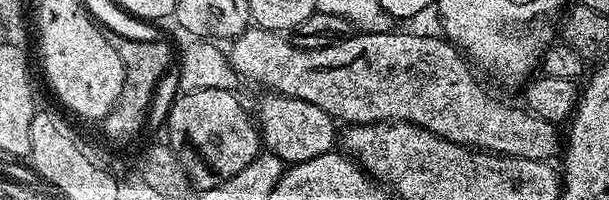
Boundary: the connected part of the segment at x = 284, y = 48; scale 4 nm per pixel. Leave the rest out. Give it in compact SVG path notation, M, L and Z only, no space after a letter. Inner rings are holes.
M255 26L248 27L241 36L231 41L230 47L227 49L226 55L232 71L237 77L245 76L248 80L253 80L256 84L265 84L267 91L272 94L282 96L294 96L297 100L305 100L314 106L322 106L322 110L326 110L337 121L353 124L382 124L385 122L403 122L405 124L416 124L419 128L430 130L434 134L438 134L442 139L449 140L455 144L463 144L465 148L473 150L487 150L495 152L501 156L521 156L522 158L530 158L531 160L547 160L553 159L552 155L559 153L562 148L562 136L558 133L557 125L551 124L548 120L543 120L537 116L529 114L523 107L511 108L508 104L503 104L500 100L491 100L488 92L482 85L476 81L476 76L471 72L469 61L458 51L455 44L447 39L436 36L419 36L416 32L399 32L393 30L386 33L363 32L352 34L347 38L337 40L335 44L328 45L322 49L302 49L297 48L291 39L285 38L278 32L267 32L265 28L257 28Z

